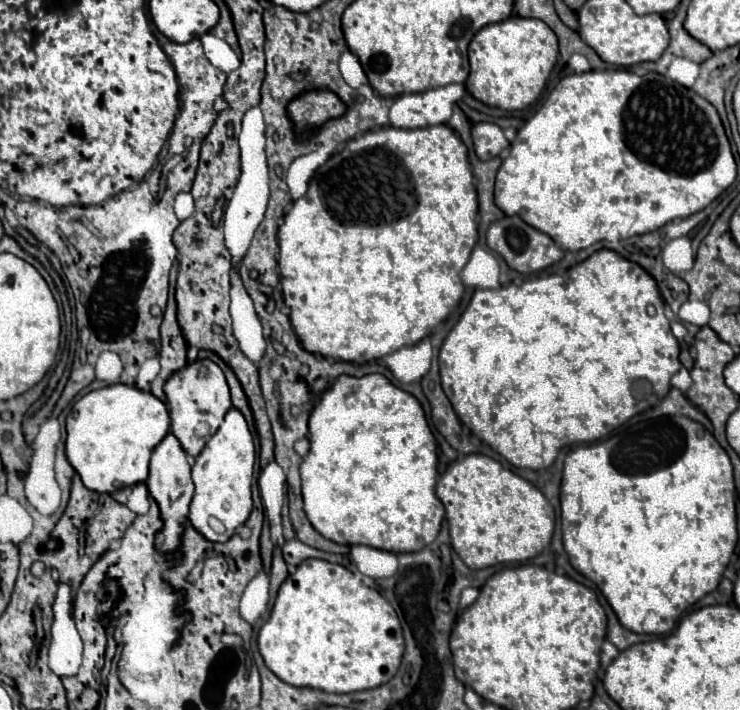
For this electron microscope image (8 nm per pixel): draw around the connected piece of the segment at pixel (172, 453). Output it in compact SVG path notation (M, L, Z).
M168 432L162 442L154 448L152 458L150 458L150 476L146 480L150 494L154 496L154 500L160 506L160 514L164 520L164 528L162 532L156 536L156 548L162 554L176 554L178 546L180 546L180 536L182 536L182 526L186 522L188 516L188 506L194 494L194 484L190 480L190 462L188 462L188 454L184 452L182 444L178 442L178 438Z

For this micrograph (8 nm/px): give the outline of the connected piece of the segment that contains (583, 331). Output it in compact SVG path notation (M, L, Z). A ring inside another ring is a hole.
M602 248L602 250L594 252L592 256L588 256L584 262L568 268L564 274L534 276L534 278L524 280L522 284L510 284L510 286L498 288L498 290L476 290L466 312L462 314L458 324L446 336L438 358L440 358L442 388L448 396L448 400L452 402L454 412L480 440L484 440L488 444L486 448L496 456L490 456L486 452L480 453L496 460L500 456L504 456L516 468L541 470L548 468L556 460L562 446L594 442L594 440L610 434L614 428L622 426L634 414L641 413L645 409L653 407L658 400L662 400L670 390L670 378L682 366L678 360L678 354L680 354L680 346L678 346L678 340L670 332L670 320L664 314L664 300L660 296L658 282L640 264L630 264L630 260L622 260L622 256L618 256L618 252ZM648 306L654 308L654 314L648 314Z

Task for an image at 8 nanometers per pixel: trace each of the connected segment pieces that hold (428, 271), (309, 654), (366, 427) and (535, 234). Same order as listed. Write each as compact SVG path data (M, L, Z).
M444 124L416 128L416 130L398 130L392 126L382 126L348 140L342 152L328 158L328 162L316 170L306 196L298 198L292 204L290 212L284 216L284 224L278 228L278 246L280 246L278 264L280 264L284 302L292 310L290 322L304 350L322 354L324 358L330 358L330 360L364 364L368 360L382 358L390 352L396 352L402 346L412 346L420 342L424 336L428 336L432 328L440 324L462 298L464 284L460 280L460 272L466 266L466 260L470 258L470 252L478 240L476 214L478 214L478 198L474 188L474 176L466 158L466 146L462 144L462 140L456 136L452 128Z
M310 558L304 560L296 572L290 574L280 586L270 618L260 628L258 650L264 658L264 664L276 676L282 676L282 680L288 684L346 694L376 688L388 682L400 666L404 654L404 638L400 620L382 594L378 594L374 588L368 588L344 566Z
M366 374L362 378L356 376L338 376L338 380L326 388L326 392L322 392L322 400L314 406L314 412L310 414L308 420L308 440L310 440L310 452L304 458L304 462L300 464L301 492L303 498L303 510L310 520L310 524L328 540L334 540L338 544L366 544L372 548L380 548L380 550L388 550L388 552L418 552L424 546L428 546L430 542L434 542L434 538L440 532L442 520L444 520L444 504L438 500L436 496L436 476L438 476L438 454L436 454L436 440L434 434L426 422L426 414L420 406L420 402L416 400L416 396L412 396L410 392L394 386L384 374Z
M504 216L502 220L492 222L488 228L488 234L486 234L486 242L488 242L488 248L498 252L510 268L514 268L522 274L542 270L542 268L558 262L564 256L564 250L558 248L550 236L546 236L540 230L526 224L520 216Z

